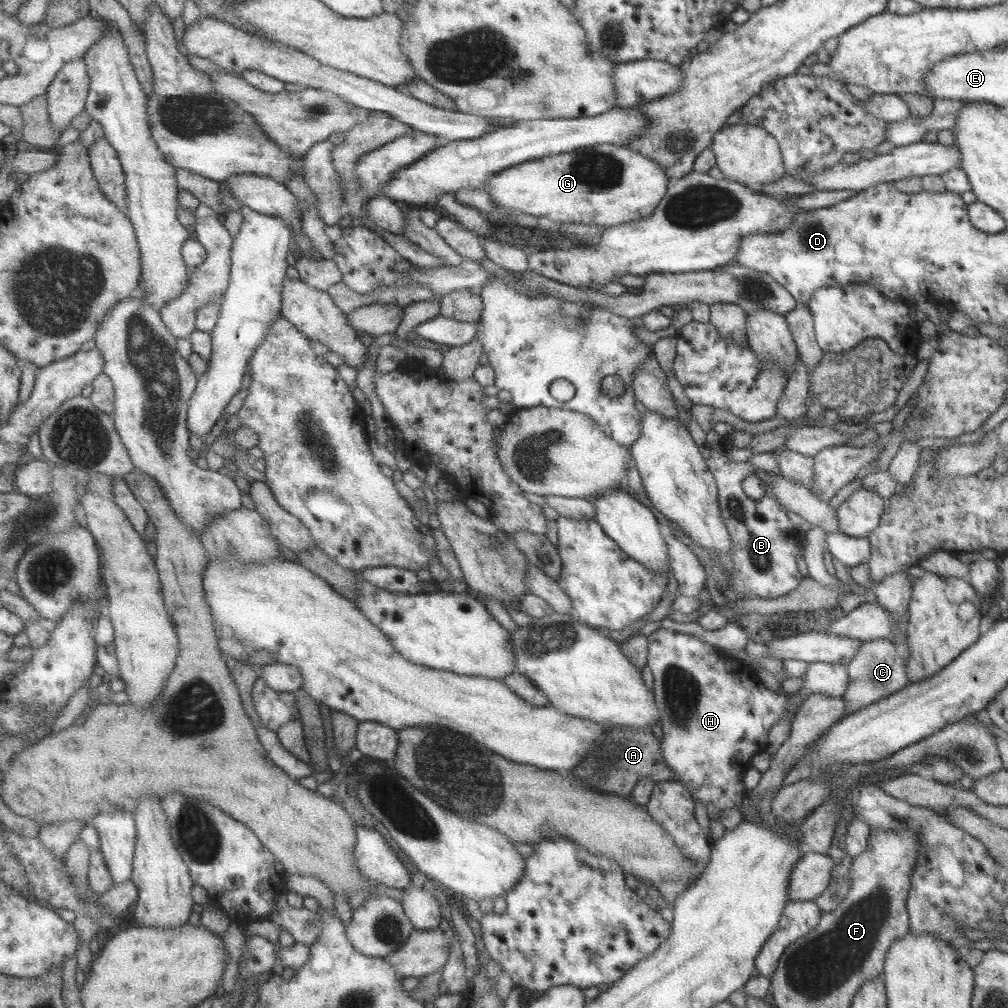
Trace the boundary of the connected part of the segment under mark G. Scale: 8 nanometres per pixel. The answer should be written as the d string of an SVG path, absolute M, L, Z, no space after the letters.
M600 144L505 169L489 181L487 192L507 210L545 216L556 226L579 223L611 228L649 216L666 194L669 180L651 158L625 146Z

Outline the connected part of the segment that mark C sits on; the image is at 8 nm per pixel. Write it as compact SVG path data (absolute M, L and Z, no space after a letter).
M887 639L863 641L851 660L845 665L848 674L848 685L843 693L845 714L847 715L863 706L885 698L908 683L905 672L905 660L897 655L895 645Z

